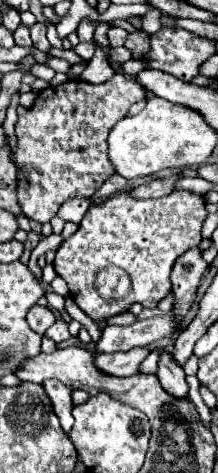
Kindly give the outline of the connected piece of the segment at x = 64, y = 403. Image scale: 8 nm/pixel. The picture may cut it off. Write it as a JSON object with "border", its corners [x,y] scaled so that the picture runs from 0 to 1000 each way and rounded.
{"border":[[[206,803],[197,808],[197,820],[206,820],[216,837],[243,850],[243,867],[261,875],[271,892],[289,896],[289,909],[317,913],[326,909],[326,896],[335,896],[335,879],[326,879],[326,863],[335,863],[326,825],[317,820],[289,820],[289,812],[271,812],[271,803]]]}

